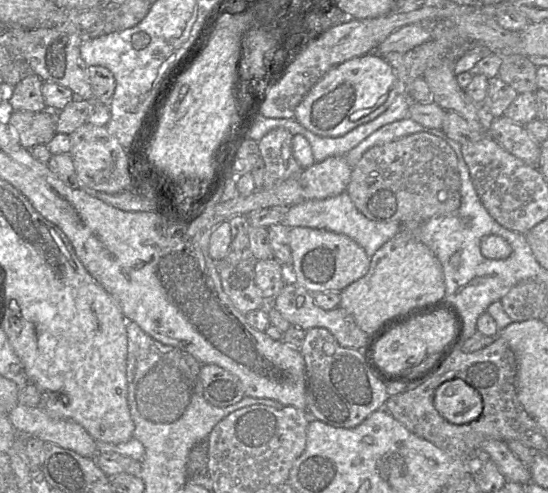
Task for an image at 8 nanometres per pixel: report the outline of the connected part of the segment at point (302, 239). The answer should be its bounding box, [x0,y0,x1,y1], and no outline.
[286,227,370,294]

